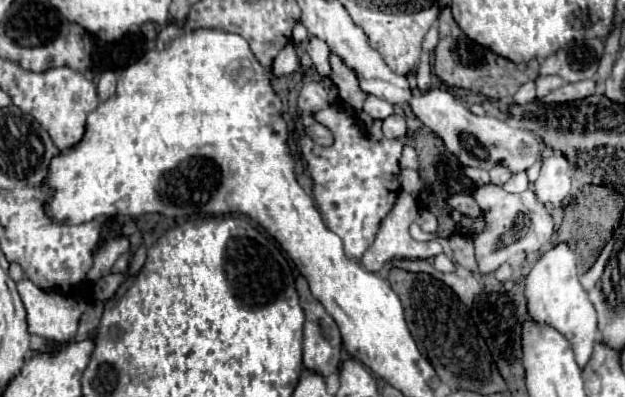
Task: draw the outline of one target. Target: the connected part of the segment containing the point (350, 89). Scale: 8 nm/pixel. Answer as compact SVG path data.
M337 54L329 56L329 64L331 64L331 74L337 80L337 86L339 86L343 102L349 104L349 106L353 106L353 110L361 110L363 102L365 102L365 98L369 94L359 88L359 80L353 74L353 70Z

